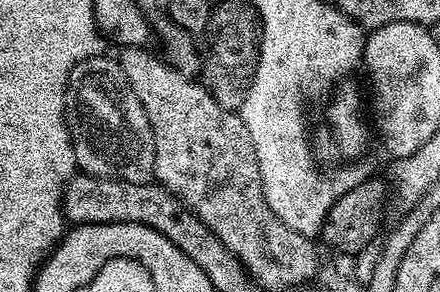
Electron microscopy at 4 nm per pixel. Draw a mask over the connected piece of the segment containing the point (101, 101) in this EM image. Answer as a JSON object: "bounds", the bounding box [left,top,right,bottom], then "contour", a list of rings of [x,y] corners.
{"bounds":[64,53,154,183],"contour":[[[101,53],[93,55],[81,63],[73,63],[72,72],[68,78],[68,88],[64,94],[64,120],[68,122],[68,132],[72,138],[72,148],[76,154],[76,166],[83,174],[96,175],[99,179],[118,179],[122,183],[151,183],[154,179],[154,137],[152,136],[152,126],[146,117],[146,109],[142,109],[142,101],[129,87],[126,81],[126,73],[120,67],[115,58],[107,59],[107,54]]]}

